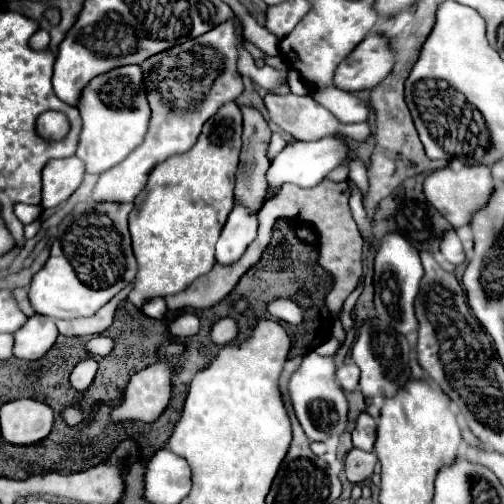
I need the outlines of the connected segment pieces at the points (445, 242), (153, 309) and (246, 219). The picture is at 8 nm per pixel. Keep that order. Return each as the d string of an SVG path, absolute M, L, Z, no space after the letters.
M449 230L449 232L445 232L445 236L443 236L443 240L441 240L441 254L443 254L443 258L451 258L449 262L453 264L453 260L457 262L459 260L459 254L463 254L463 244L461 244L461 240L459 240L459 236L457 236L457 232L455 230Z
M149 298L143 302L141 310L149 316L149 318L163 318L165 312L167 312L167 306L165 306L165 300L163 298Z
M235 204L217 242L215 252L217 264L227 266L237 262L247 250L247 246L255 240L255 236L257 236L257 214L249 212L241 204Z

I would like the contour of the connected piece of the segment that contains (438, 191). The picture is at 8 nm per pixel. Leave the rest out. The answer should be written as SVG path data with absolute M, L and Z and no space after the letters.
M463 166L459 168L459 172L455 172L453 168L441 168L437 172L433 172L431 176L425 178L423 184L423 192L427 196L427 200L455 226L467 226L471 222L471 216L481 210L483 206L487 206L491 192L495 190L495 180L491 176L491 168L487 166Z

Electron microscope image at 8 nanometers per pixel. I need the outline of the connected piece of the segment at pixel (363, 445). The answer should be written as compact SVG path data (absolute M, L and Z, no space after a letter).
M361 414L353 430L353 446L371 452L375 444L375 432L377 432L377 422L369 414Z

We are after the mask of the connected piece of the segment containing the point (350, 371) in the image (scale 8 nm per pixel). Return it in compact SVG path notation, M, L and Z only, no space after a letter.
M353 362L341 364L337 368L337 382L341 384L343 390L355 392L357 390L357 384L359 384L359 368Z

